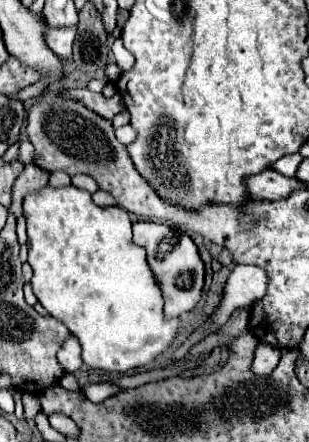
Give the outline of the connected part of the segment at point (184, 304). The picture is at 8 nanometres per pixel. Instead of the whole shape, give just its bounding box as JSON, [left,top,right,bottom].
[132,222,204,318]

